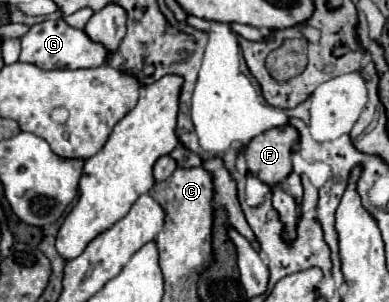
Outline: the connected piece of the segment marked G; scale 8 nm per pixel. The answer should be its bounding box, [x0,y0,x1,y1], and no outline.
[20,18,110,70]

